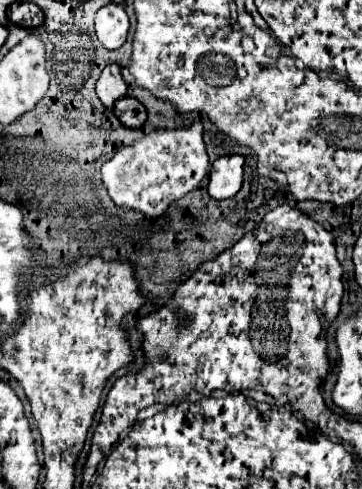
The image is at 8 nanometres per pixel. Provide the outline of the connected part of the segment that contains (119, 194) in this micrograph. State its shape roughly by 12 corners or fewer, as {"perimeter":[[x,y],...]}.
{"perimeter":[[202,123],[152,131],[102,165],[116,205],[158,217],[210,161]]}

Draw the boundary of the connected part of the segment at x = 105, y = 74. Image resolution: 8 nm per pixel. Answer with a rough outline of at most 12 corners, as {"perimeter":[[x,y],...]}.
{"perimeter":[[118,63],[104,67],[96,93],[106,109],[124,97],[128,85]]}

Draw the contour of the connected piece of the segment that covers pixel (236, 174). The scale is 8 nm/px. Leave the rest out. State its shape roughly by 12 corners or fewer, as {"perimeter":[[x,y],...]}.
{"perimeter":[[244,157],[212,163],[208,193],[234,197],[244,181]]}

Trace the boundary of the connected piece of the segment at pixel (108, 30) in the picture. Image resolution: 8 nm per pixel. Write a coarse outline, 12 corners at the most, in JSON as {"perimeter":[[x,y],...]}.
{"perimeter":[[122,5],[96,13],[96,35],[106,49],[118,49],[130,21]]}

